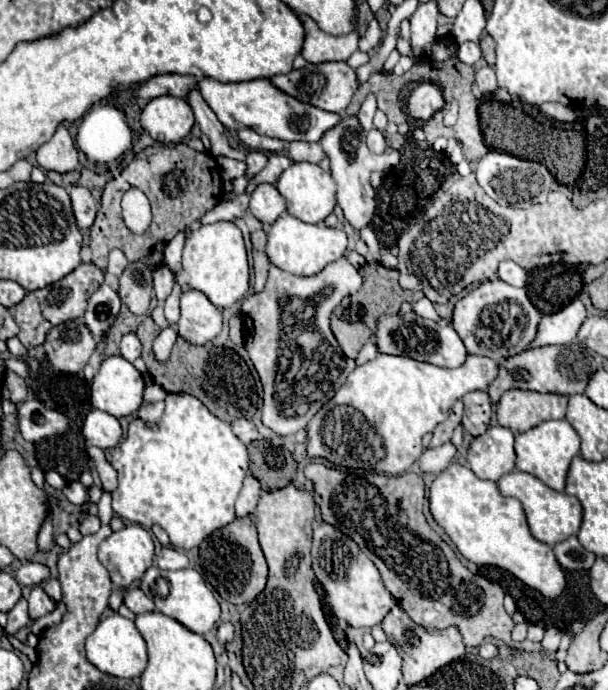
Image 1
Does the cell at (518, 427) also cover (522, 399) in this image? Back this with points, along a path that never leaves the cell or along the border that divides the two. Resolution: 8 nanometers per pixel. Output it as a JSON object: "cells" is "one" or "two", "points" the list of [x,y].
{"cells":"one","points":[[522,413]]}

